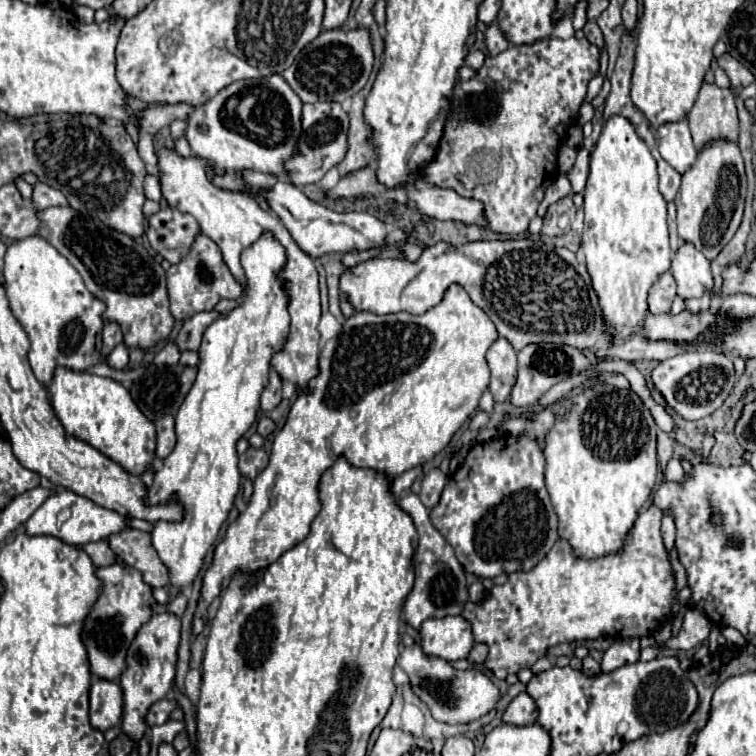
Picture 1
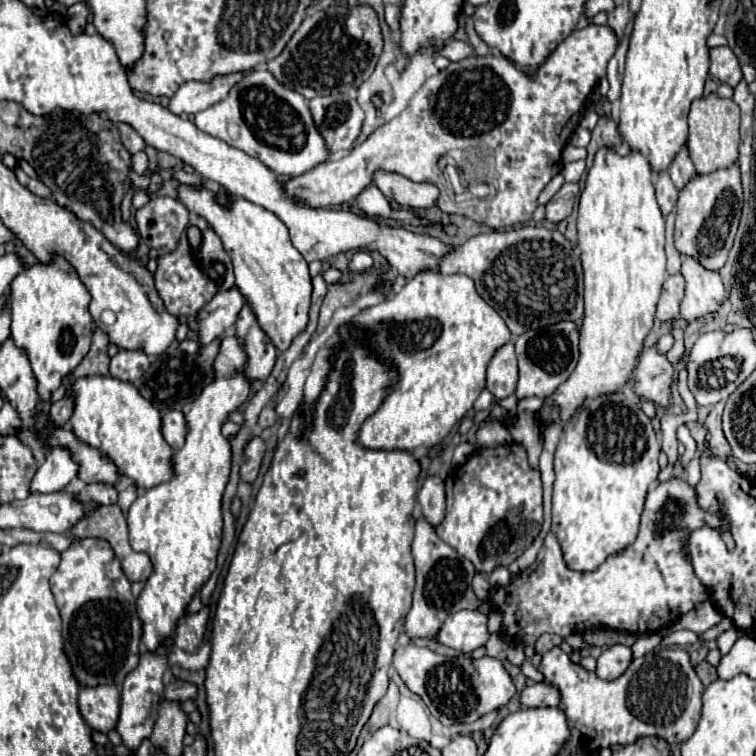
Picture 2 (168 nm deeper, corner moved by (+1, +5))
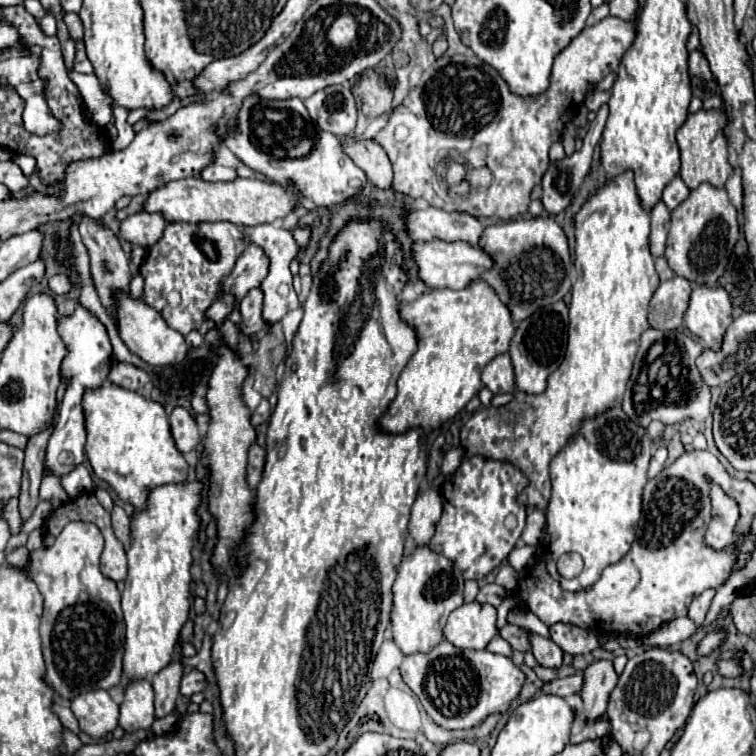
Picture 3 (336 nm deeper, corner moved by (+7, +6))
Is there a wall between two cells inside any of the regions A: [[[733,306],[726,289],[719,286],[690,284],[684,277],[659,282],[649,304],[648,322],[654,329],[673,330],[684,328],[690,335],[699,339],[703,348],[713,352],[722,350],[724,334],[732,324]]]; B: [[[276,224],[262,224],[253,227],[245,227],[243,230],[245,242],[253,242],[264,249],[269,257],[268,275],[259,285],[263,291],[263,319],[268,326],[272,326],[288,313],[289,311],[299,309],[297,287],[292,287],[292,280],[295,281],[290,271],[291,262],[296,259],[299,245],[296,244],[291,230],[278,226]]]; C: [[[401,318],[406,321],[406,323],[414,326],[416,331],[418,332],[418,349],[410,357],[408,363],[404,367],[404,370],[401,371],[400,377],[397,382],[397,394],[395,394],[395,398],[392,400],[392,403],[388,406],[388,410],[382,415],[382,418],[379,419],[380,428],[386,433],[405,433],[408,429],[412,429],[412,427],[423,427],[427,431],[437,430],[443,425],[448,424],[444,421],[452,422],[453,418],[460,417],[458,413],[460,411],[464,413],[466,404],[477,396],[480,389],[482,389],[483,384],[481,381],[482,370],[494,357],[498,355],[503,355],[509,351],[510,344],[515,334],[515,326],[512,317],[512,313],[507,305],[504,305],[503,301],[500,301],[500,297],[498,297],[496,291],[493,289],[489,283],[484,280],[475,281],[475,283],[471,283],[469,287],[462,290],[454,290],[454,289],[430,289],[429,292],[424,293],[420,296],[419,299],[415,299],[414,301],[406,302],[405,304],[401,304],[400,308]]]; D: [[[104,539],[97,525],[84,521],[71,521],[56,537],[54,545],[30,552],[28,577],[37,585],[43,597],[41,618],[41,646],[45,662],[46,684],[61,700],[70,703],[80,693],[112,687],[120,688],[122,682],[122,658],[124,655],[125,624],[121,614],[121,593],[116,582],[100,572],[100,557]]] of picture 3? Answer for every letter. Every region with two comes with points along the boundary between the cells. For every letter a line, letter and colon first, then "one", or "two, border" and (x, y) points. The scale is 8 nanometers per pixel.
A: two, border (693, 284), (683, 317), (682, 325), (684, 327)
B: one
C: one
D: one

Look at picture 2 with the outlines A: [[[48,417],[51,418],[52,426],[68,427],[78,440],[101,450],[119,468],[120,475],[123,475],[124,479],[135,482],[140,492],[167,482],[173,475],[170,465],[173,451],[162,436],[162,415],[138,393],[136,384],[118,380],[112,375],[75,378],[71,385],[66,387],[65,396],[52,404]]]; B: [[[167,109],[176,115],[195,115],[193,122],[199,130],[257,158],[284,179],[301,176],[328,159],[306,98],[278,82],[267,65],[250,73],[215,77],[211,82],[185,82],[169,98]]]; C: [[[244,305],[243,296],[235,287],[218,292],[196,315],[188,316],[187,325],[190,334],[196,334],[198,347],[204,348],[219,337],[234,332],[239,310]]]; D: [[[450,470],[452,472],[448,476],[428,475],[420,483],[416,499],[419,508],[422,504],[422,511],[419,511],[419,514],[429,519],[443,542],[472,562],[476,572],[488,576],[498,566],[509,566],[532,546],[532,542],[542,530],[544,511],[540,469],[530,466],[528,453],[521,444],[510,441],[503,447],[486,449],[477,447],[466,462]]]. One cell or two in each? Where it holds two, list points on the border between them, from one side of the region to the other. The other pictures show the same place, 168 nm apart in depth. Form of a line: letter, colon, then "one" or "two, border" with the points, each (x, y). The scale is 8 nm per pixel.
A: two, border (68, 386), (68, 393), (72, 401), (68, 426)
B: two, border (247, 73), (222, 99), (194, 114)
C: one
D: two, border (444, 476), (445, 512), (443, 517), (434, 526)

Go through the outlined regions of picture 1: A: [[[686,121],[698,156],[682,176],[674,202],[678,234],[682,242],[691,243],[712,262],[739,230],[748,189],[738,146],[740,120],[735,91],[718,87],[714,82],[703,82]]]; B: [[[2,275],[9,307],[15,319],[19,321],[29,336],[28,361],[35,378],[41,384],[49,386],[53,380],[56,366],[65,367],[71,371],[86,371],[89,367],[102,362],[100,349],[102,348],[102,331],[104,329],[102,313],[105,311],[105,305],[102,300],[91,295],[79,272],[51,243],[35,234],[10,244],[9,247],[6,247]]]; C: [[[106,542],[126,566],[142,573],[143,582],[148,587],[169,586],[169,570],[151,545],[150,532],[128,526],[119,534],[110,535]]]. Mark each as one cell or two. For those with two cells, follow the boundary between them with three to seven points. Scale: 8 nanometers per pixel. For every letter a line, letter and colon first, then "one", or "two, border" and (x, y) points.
A: two, border (737, 143), (722, 139), (712, 140), (699, 154)
B: one
C: one

